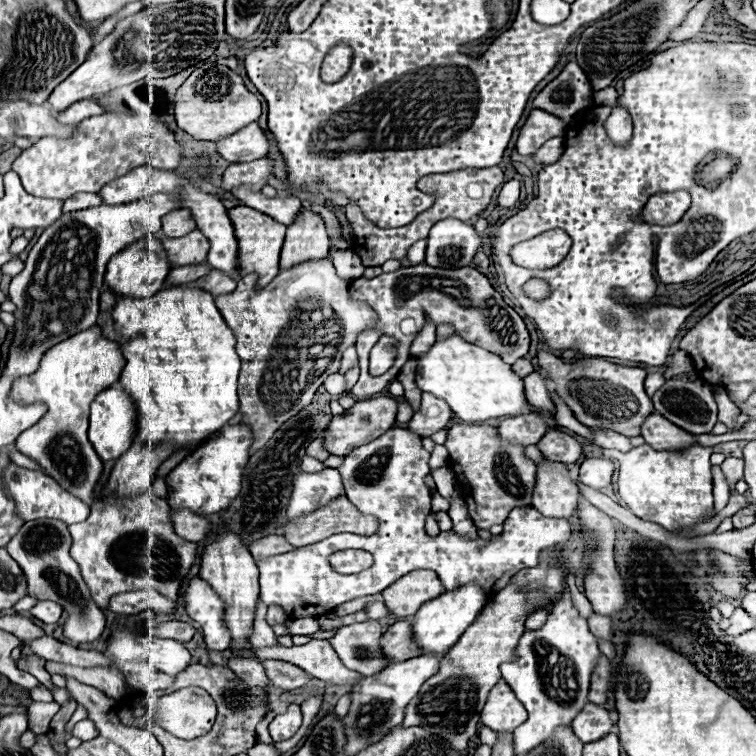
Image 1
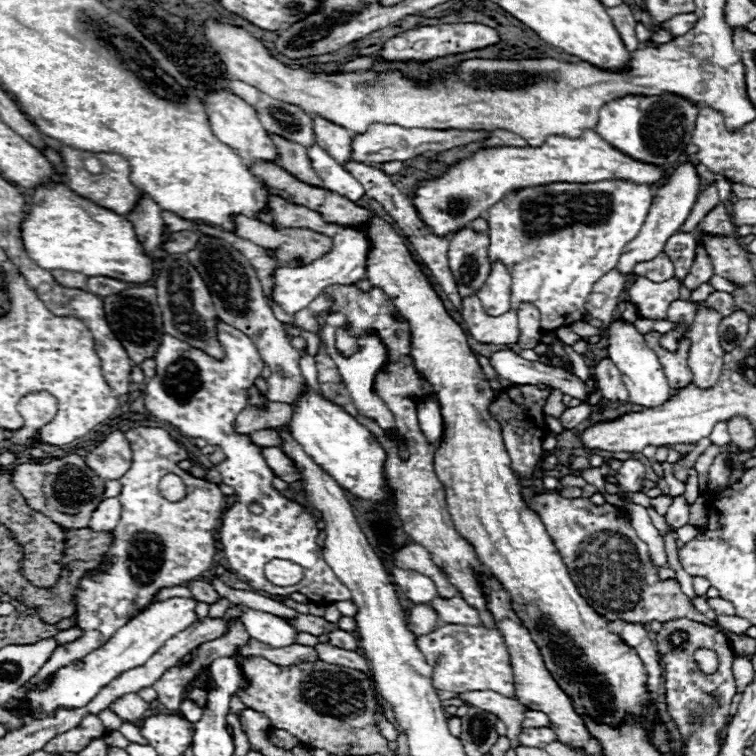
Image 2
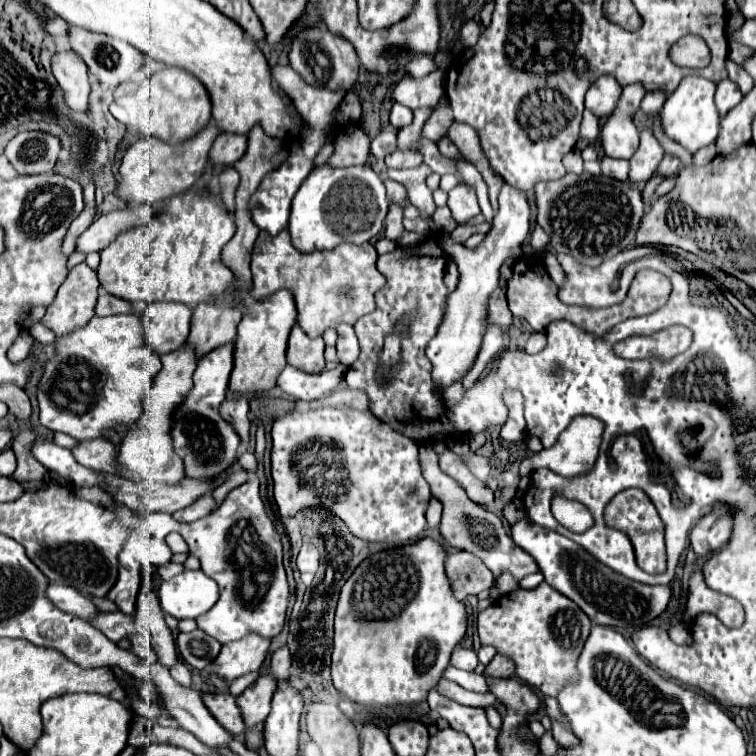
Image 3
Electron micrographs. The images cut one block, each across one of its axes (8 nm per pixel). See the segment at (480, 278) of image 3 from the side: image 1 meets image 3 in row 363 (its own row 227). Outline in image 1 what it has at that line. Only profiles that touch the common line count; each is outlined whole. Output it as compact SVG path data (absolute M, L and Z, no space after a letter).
M444 218L430 228L424 262L434 268L464 268L472 264L480 246L482 238L472 224L458 218Z

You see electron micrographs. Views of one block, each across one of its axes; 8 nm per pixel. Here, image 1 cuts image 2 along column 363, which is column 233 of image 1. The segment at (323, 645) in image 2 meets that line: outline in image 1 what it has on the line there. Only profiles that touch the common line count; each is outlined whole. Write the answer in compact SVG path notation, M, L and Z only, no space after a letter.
M232 656L228 658L228 668L232 672L236 672L236 676L240 676L240 680L244 680L244 684L250 686L266 686L268 678L264 676L264 668L260 662L252 660L252 658L244 658L244 656Z

